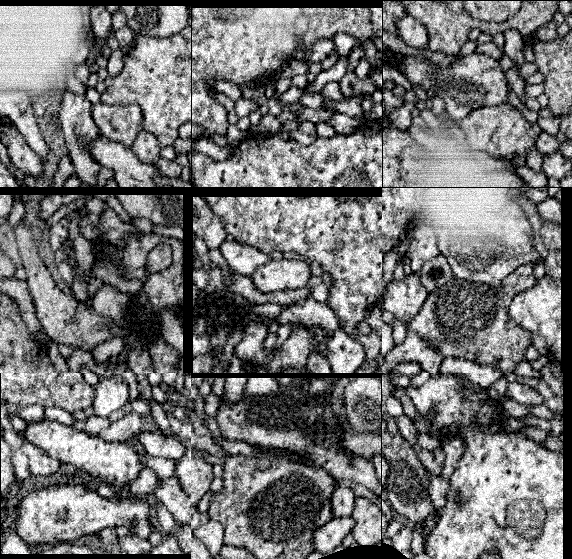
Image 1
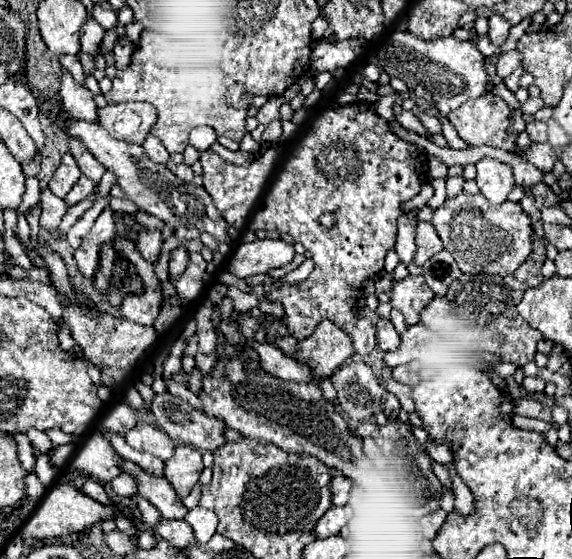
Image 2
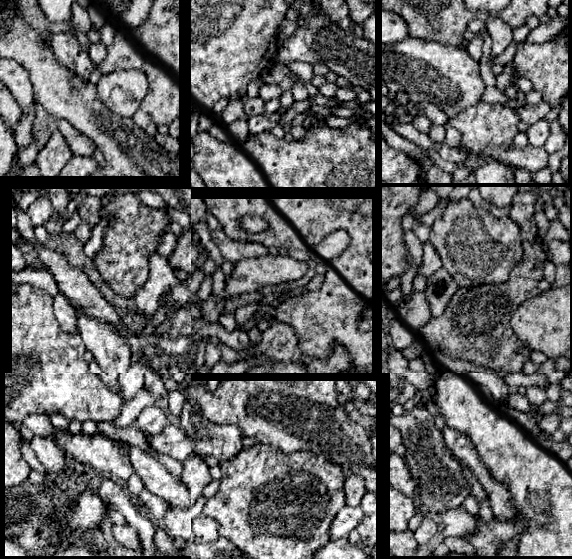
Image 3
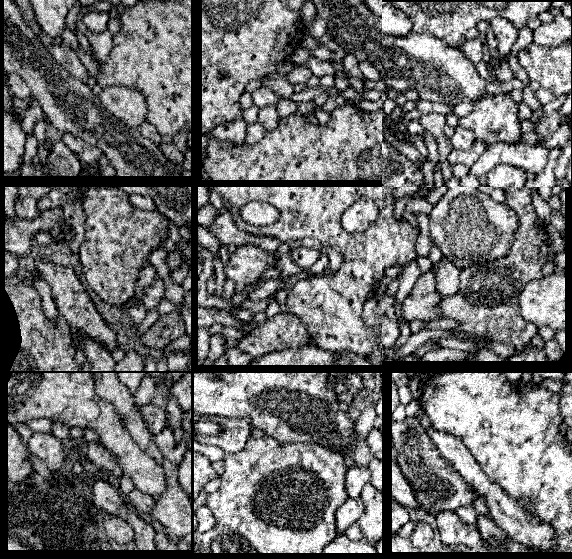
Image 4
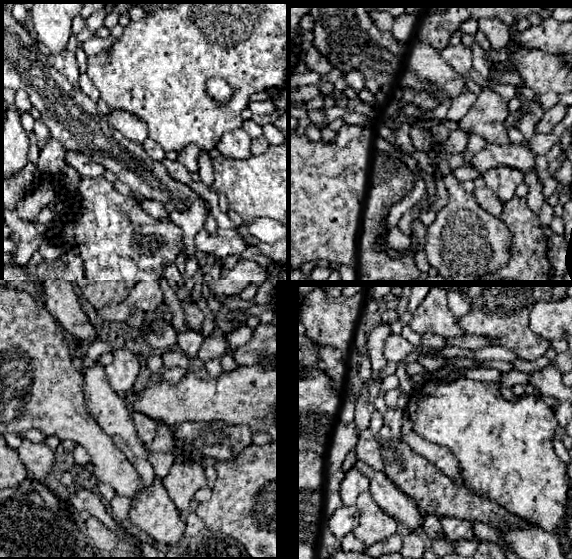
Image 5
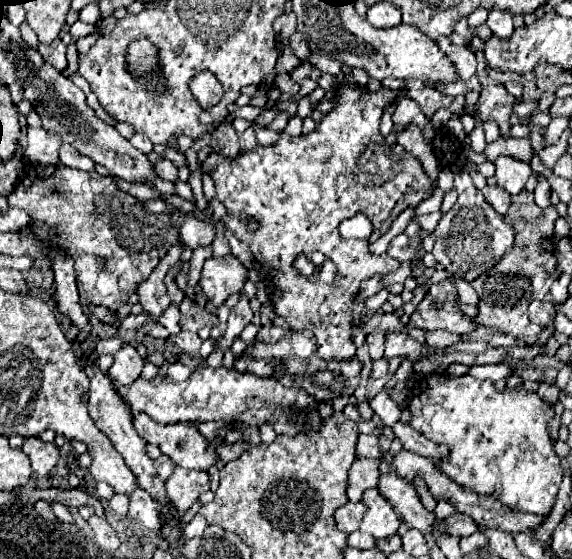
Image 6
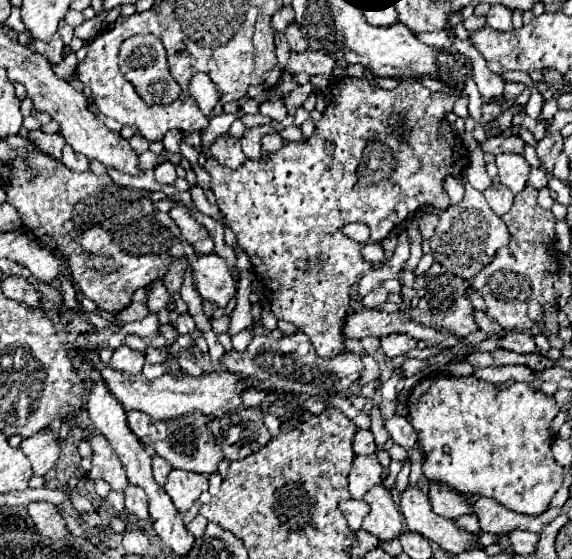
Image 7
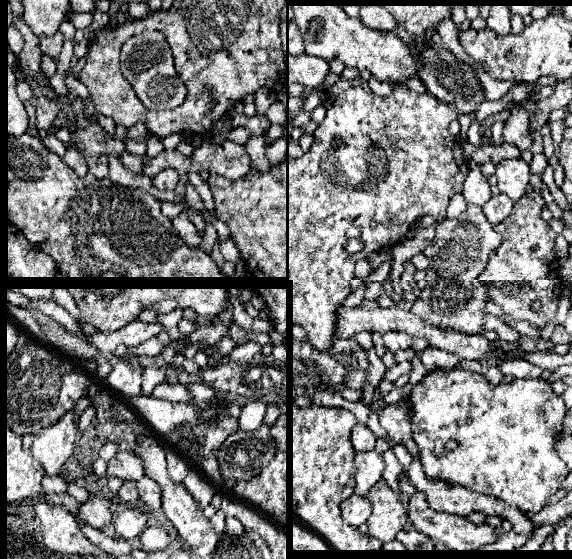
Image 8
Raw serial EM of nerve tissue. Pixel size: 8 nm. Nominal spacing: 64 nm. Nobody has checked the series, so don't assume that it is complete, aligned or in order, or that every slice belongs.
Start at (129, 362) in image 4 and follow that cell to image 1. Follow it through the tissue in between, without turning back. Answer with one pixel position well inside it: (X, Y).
(112, 393)

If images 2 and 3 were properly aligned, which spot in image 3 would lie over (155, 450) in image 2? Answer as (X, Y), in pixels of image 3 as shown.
(176, 450)

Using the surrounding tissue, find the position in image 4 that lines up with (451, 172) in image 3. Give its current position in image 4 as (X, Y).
(458, 172)

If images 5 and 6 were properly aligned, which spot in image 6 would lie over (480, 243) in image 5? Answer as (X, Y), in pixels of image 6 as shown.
(488, 239)

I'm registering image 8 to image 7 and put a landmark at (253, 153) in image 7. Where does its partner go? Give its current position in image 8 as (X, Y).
(255, 156)

